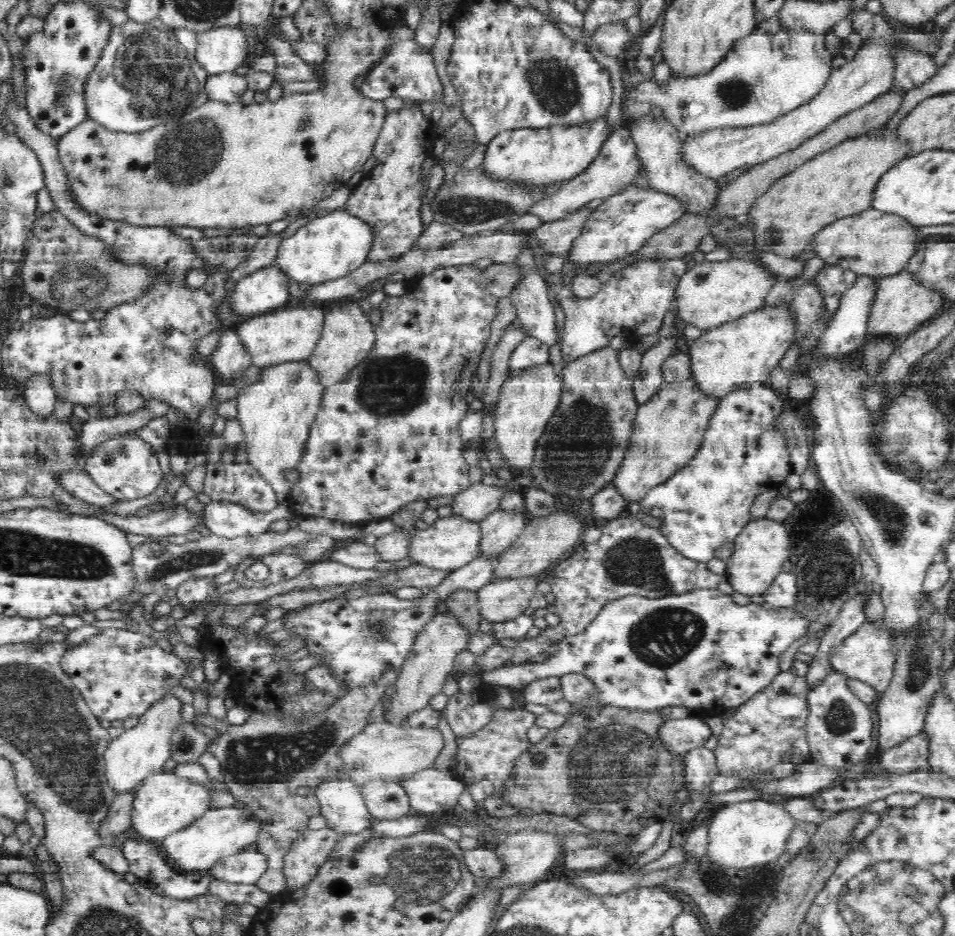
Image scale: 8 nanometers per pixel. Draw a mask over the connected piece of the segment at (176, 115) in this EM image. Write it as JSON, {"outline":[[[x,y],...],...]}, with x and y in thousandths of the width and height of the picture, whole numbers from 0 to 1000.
{"outline":[[[164,19],[151,26],[134,21],[129,26],[115,27],[105,63],[88,88],[90,127],[118,141],[149,142],[172,134],[178,127],[191,127],[210,115],[216,107],[215,89],[219,80],[205,65],[199,65],[195,60],[195,51],[186,46],[182,33],[173,32]]]}

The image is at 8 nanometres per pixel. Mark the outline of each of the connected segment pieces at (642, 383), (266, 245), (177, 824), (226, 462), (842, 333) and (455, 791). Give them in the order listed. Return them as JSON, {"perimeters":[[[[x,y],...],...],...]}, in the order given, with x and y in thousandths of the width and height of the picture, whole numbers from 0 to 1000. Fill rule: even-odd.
{"perimeters":[[[[692,361],[690,366],[676,374],[672,379],[669,399],[662,405],[666,427],[670,432],[675,431],[688,419],[691,419],[691,415],[695,410],[693,397],[694,387],[703,380],[702,377],[707,372],[708,363],[709,361]]],[[[282,249],[275,253],[271,253],[270,261],[268,262],[268,265],[266,269],[263,271],[263,275],[259,278],[259,280],[255,280],[253,284],[251,284],[250,287],[241,290],[241,310],[239,310],[239,317],[240,312],[242,311],[242,308],[246,301],[249,301],[249,299],[253,299],[257,295],[262,295],[262,293],[266,293],[268,288],[274,288],[274,286],[281,285],[283,281],[288,278],[290,274],[290,269],[292,266],[293,261],[295,261],[295,256],[297,256],[297,250],[287,250]]],[[[168,825],[151,834],[138,854],[137,882],[148,900],[165,904],[172,895],[199,882],[222,864],[221,851],[212,839],[178,825]]],[[[235,483],[224,496],[216,496],[213,526],[224,536],[242,536],[265,549],[285,547],[291,540],[288,526],[259,494],[247,495],[243,484]]],[[[898,297],[896,306],[884,312],[880,328],[872,335],[869,354],[863,358],[859,370],[863,377],[885,380],[902,374],[915,300]]],[[[454,821],[436,827],[421,840],[427,847],[430,865],[435,871],[459,873],[474,868],[480,859],[480,851],[487,843],[485,837],[475,832],[471,825]]]]}

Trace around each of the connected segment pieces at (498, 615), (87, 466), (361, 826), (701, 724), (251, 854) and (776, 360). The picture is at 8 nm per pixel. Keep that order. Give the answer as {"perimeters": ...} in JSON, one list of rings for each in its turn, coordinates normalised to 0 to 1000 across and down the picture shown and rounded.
{"perimeters":[[[[561,619],[513,622],[499,635],[505,660],[519,669],[552,657],[561,635],[562,622]]],[[[135,463],[117,467],[101,475],[96,487],[85,495],[85,499],[98,517],[121,537],[157,532],[165,526],[165,519],[170,519],[172,515],[168,491],[157,473],[138,467]]],[[[366,833],[345,834],[333,844],[336,871],[356,896],[377,893],[393,879],[377,842]]],[[[720,765],[699,769],[694,778],[693,787],[701,798],[716,806],[737,799],[746,788],[746,779],[737,767]]],[[[261,905],[242,916],[234,917],[216,931],[223,940],[237,944],[266,944],[280,929],[280,919],[267,906]]],[[[821,325],[817,329],[796,329],[790,335],[773,340],[721,365],[721,405],[735,424],[750,429],[788,411],[802,412],[829,365],[829,344]]]]}

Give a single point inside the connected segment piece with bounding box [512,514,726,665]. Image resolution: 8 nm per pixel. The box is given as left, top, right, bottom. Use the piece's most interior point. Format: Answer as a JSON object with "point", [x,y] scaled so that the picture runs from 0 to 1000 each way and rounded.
{"point":[660,597]}

